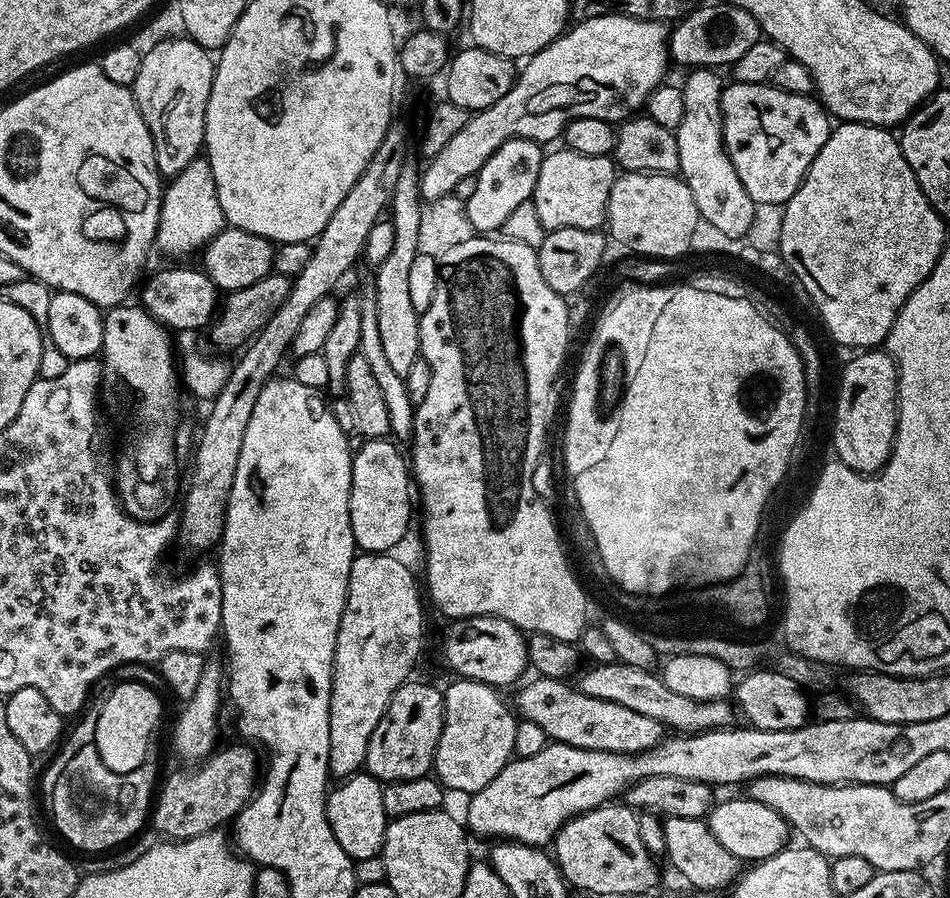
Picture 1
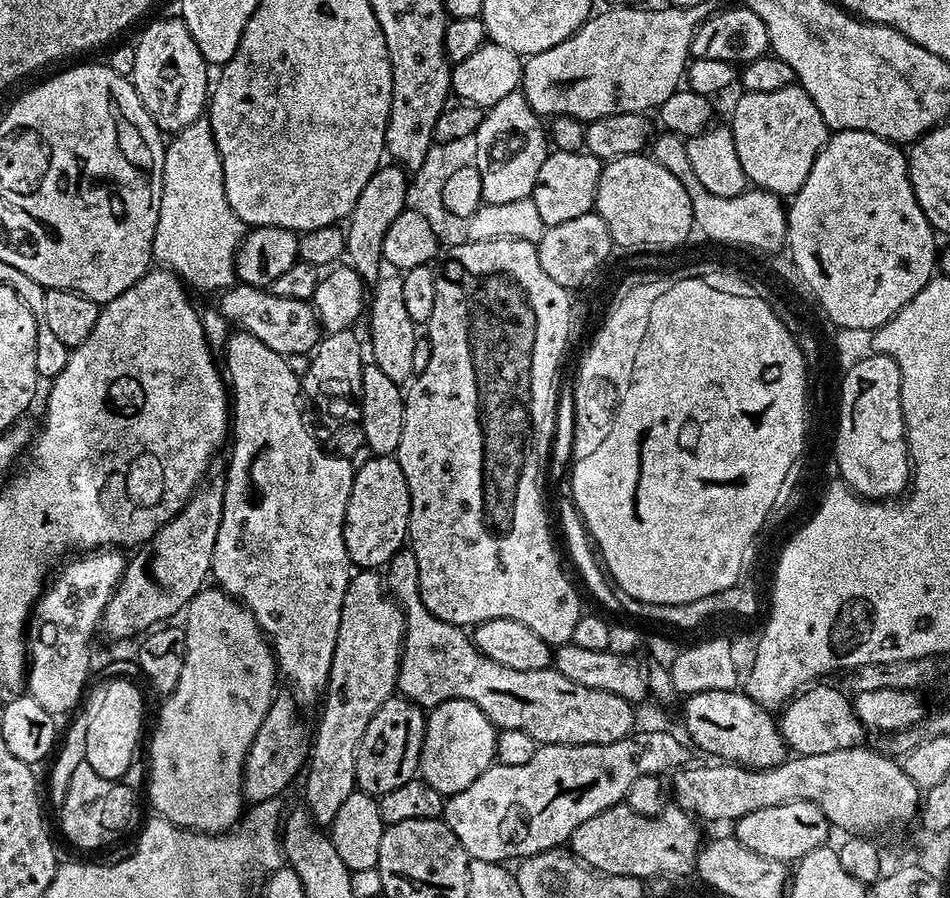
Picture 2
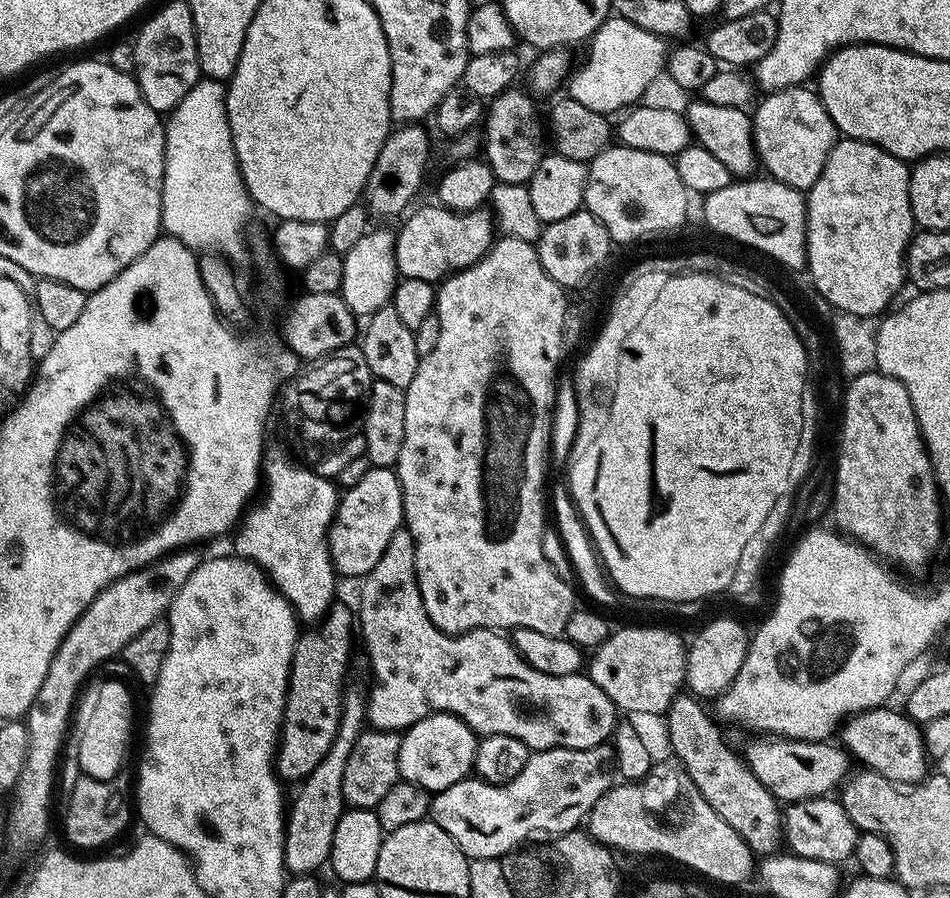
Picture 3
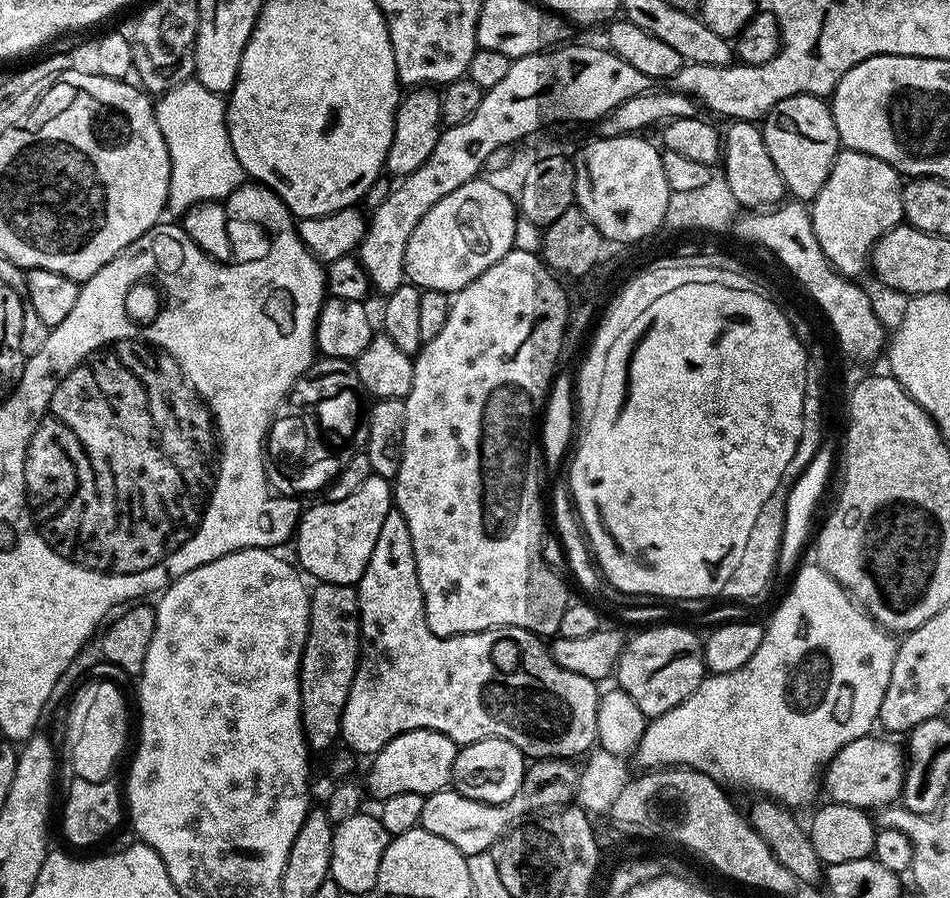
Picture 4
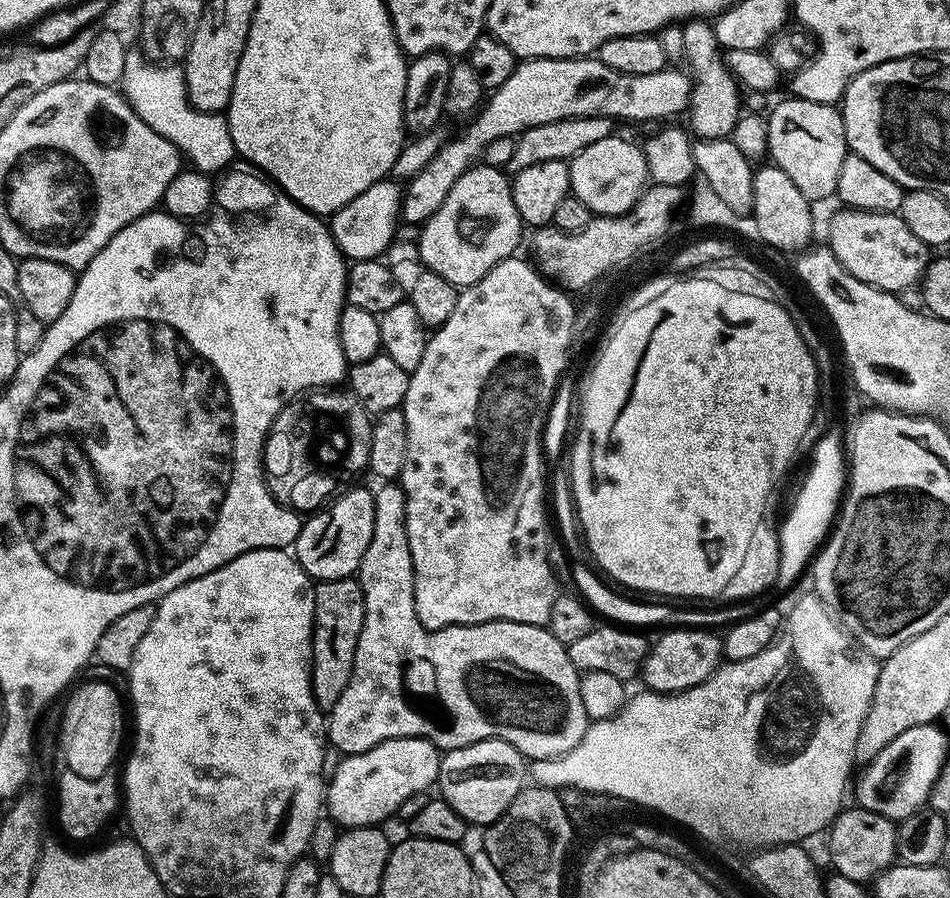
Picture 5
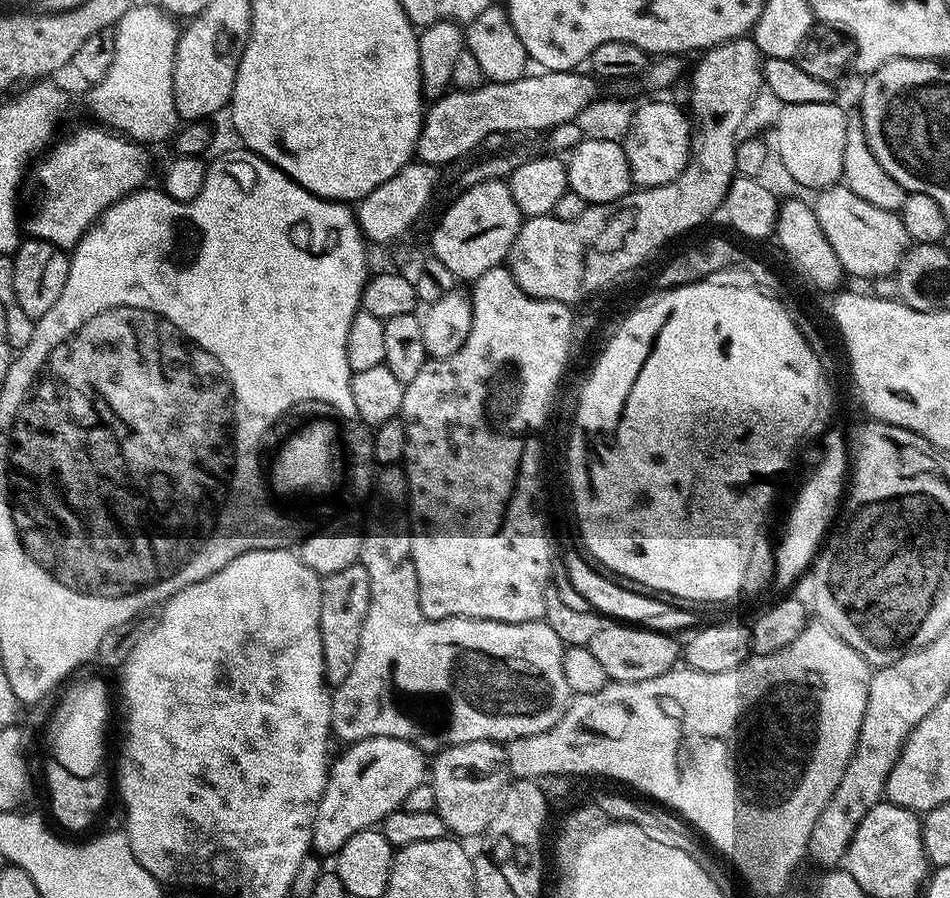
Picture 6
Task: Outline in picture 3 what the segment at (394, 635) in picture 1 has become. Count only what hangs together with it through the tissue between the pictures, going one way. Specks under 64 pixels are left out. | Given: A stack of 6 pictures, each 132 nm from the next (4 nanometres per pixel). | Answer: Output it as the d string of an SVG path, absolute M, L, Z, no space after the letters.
M349 687L344 693L344 705L340 715L338 734L322 762L314 766L312 773L299 785L300 793L291 797L284 826L284 866L292 876L310 876L329 863L328 855L334 842L334 829L338 818L346 810L342 794L342 778L346 775L346 760L354 742L365 731L368 719L368 697L365 689Z

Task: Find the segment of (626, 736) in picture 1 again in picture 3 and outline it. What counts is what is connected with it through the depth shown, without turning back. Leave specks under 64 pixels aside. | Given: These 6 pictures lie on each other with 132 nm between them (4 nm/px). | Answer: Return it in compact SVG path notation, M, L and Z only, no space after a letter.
M402 526L390 538L390 543L386 545L386 551L382 558L378 558L378 563L374 565L374 570L370 570L359 581L360 584L360 612L358 608L358 636L364 639L364 652L368 655L368 668L372 671L372 689L367 689L368 697L368 719L367 723L372 728L380 728L384 732L400 732L407 730L411 724L417 724L422 718L432 715L433 712L448 712L452 716L462 718L472 728L473 732L481 737L497 736L506 734L510 738L518 738L530 750L541 748L599 748L611 737L616 730L618 723L618 709L616 703L594 682L587 674L577 674L574 676L555 676L554 674L542 674L542 670L534 670L518 654L518 650L512 645L511 639L503 631L490 628L476 628L470 634L459 636L449 636L447 632L438 630L434 622L430 622L430 614L426 614L426 606L422 602L422 594L418 586L416 577L416 547L414 538L410 535L407 527Z

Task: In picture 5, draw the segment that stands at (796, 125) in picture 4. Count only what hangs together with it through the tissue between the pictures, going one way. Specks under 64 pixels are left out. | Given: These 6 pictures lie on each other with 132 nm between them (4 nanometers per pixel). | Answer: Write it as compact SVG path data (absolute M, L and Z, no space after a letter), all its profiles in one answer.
M787 99L766 116L771 163L790 176L808 201L835 197L842 162L850 154L841 109L831 104Z

